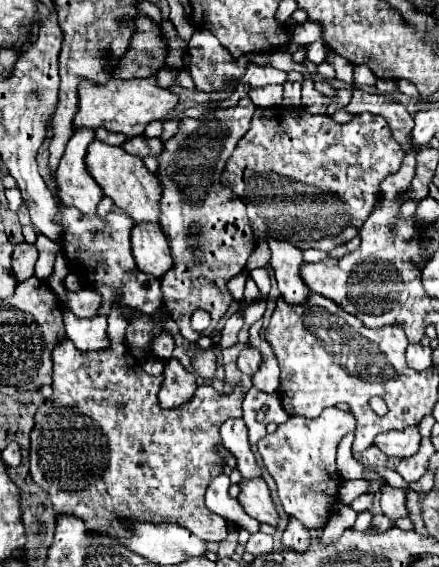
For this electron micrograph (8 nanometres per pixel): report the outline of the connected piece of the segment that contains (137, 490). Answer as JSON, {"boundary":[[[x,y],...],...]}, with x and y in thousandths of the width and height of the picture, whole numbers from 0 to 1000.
{"boundary":[[[262,534],[244,561],[246,568],[246,596],[251,598],[251,610],[241,619],[210,619],[210,623],[187,623],[169,612],[169,605],[159,605],[155,598],[141,598],[141,605],[132,605],[132,612],[118,619],[118,637],[123,637],[123,658],[118,658],[118,700],[87,718],[87,728],[77,732],[77,757],[68,767],[68,841],[82,855],[91,855],[118,880],[123,901],[137,905],[159,905],[178,915],[191,919],[196,933],[210,937],[237,937],[246,944],[278,944],[278,933],[269,926],[269,915],[296,915],[296,919],[333,919],[333,922],[405,922],[415,929],[424,929],[433,940],[442,940],[446,947],[465,951],[465,954],[510,954],[519,937],[515,937],[515,915],[506,915],[501,908],[487,908],[474,901],[469,887],[465,887],[465,869],[469,859],[478,852],[478,845],[487,838],[506,834],[506,817],[510,810],[497,806],[487,799],[487,792],[497,785],[506,785],[501,778],[501,750],[524,739],[524,735],[547,735],[551,732],[551,704],[556,704],[556,690],[542,683],[533,686],[524,697],[501,697],[487,683],[478,679],[451,681],[442,700],[415,718],[401,721],[369,721],[360,714],[360,686],[369,675],[369,665],[342,665],[319,651],[319,637],[287,616],[282,608],[282,587],[292,577],[287,559],[278,556],[278,545],[269,534]]]}

